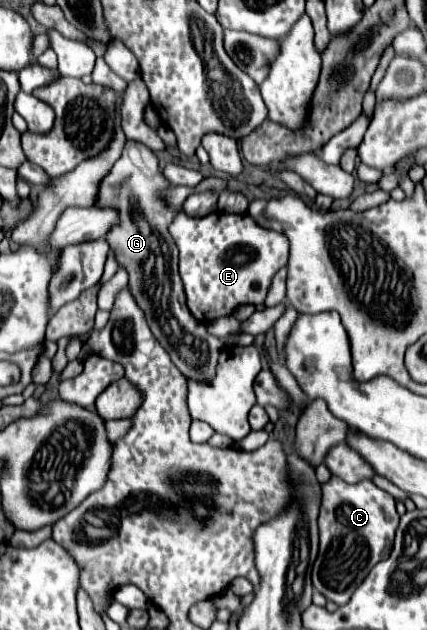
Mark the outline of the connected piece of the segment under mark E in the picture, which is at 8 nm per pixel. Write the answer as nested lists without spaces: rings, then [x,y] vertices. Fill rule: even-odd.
[[[179,212],[177,220],[173,220],[173,224],[169,226],[169,232],[173,234],[179,248],[179,272],[187,297],[187,306],[201,324],[209,324],[211,320],[221,316],[231,316],[235,308],[241,304],[263,304],[271,288],[273,276],[289,260],[289,240],[281,232],[259,226],[247,212],[213,212],[205,218],[191,218],[185,212]]]

